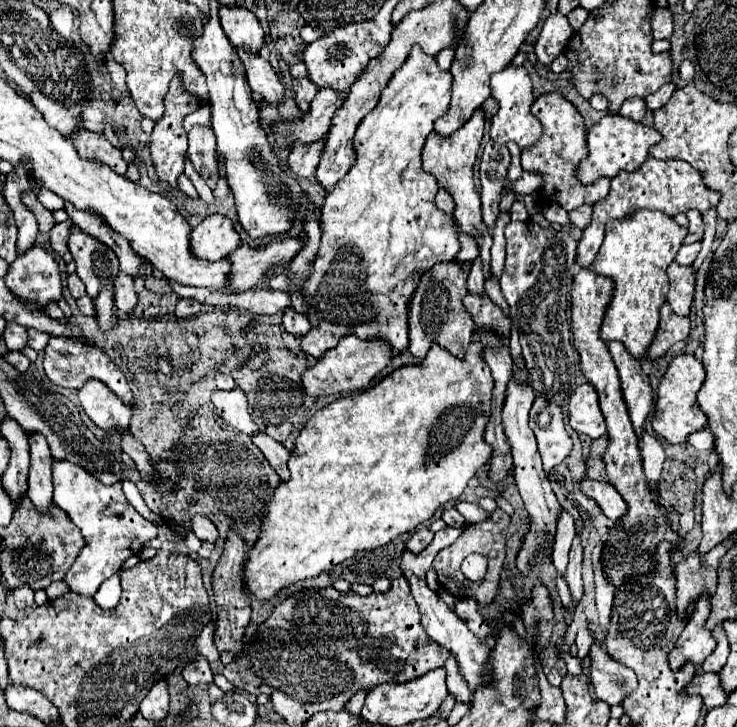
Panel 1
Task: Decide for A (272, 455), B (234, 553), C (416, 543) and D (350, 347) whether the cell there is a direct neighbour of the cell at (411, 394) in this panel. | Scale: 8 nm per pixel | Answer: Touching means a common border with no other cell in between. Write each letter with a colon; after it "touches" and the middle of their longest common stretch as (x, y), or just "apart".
A: touches (288, 467)
B: touches (241, 577)
C: touches (418, 526)
D: touches (355, 392)

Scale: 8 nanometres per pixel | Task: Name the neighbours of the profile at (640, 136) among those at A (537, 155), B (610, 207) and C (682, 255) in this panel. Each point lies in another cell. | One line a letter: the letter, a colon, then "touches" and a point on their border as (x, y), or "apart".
A: touches (580, 160)
B: touches (631, 171)
C: apart

